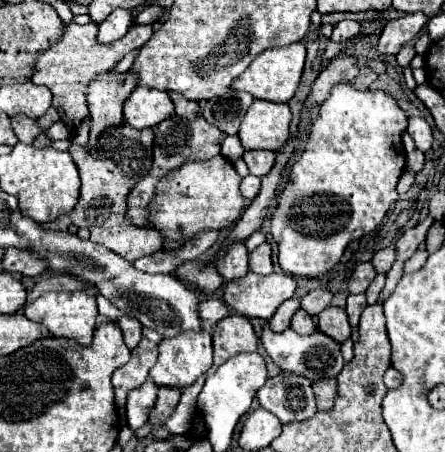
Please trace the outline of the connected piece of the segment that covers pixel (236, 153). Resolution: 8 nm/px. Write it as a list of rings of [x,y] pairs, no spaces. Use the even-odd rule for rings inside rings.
[[[234,135],[234,137],[226,137],[222,141],[222,155],[228,159],[228,161],[234,161],[238,157],[242,157],[244,153],[244,147],[240,145],[240,139]]]

